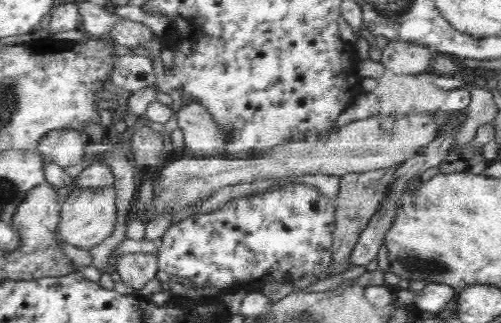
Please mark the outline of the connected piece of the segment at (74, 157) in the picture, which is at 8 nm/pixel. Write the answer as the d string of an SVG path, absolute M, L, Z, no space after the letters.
M52 131L40 141L36 149L48 164L56 163L67 168L80 165L85 160L88 141L78 131Z

